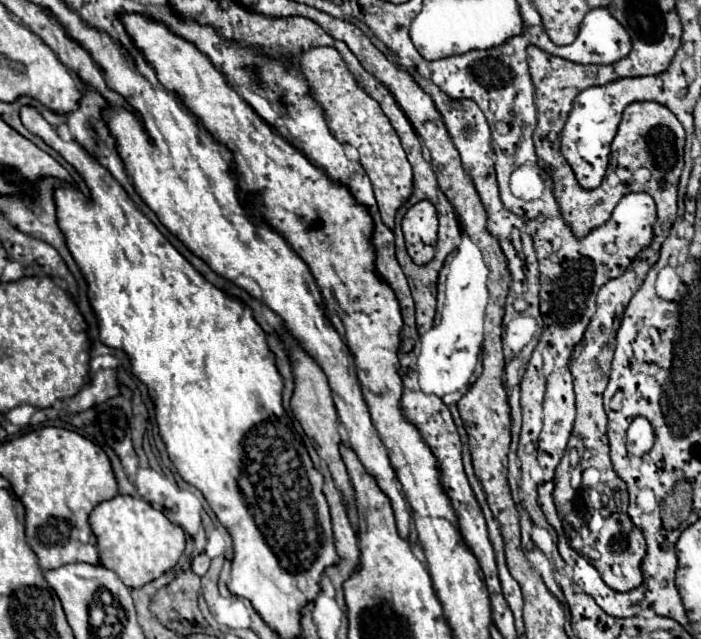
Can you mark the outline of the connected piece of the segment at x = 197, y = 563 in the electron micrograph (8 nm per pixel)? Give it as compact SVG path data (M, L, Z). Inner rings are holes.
M199 554L193 558L193 572L195 574L203 576L209 570L209 566L211 566L211 558L207 554Z

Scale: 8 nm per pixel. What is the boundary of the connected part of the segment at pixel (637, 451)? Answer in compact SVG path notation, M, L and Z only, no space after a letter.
M643 416L635 418L627 430L627 452L631 456L643 456L651 450L653 442L655 442L655 434L651 422L647 422L647 418Z

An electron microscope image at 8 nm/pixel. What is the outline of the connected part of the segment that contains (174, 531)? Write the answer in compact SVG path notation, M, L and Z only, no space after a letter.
M115 496L101 502L89 516L93 534L97 536L101 564L121 578L127 588L141 588L175 568L185 550L185 532L173 524L163 512L155 510L149 502L133 496Z

